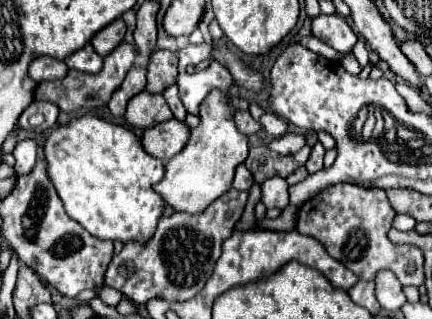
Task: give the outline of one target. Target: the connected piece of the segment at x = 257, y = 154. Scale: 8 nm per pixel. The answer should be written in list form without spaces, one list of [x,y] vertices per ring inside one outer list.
[[[266,145],[262,147],[252,147],[246,159],[246,167],[250,169],[250,173],[254,175],[256,183],[262,183],[262,179],[268,177],[288,177],[294,169],[298,169],[300,165],[306,163],[310,155],[310,147],[304,145],[296,155],[278,155],[274,151],[270,151]]]

